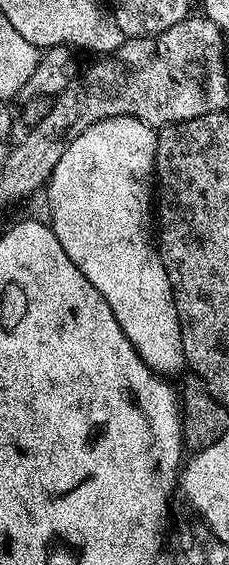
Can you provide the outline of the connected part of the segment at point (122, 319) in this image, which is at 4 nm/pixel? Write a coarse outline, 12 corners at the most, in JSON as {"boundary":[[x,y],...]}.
{"boundary":[[98,121],[45,186],[65,255],[161,375],[183,324],[153,236],[160,134]]}

